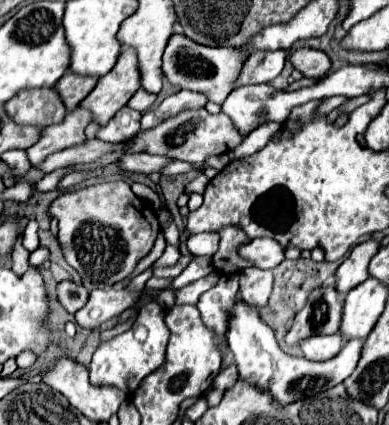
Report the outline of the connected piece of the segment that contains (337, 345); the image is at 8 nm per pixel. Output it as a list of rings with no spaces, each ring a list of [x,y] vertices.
[[[334,334],[334,336],[312,336],[300,344],[304,358],[316,360],[316,362],[334,358],[340,348],[342,348],[342,340],[338,334]]]

